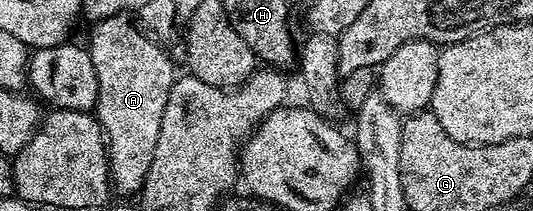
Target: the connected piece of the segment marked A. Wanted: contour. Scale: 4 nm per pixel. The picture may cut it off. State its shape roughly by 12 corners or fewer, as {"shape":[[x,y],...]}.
{"shape":[[130,16],[94,22],[93,112],[116,194],[149,175],[176,62]]}

